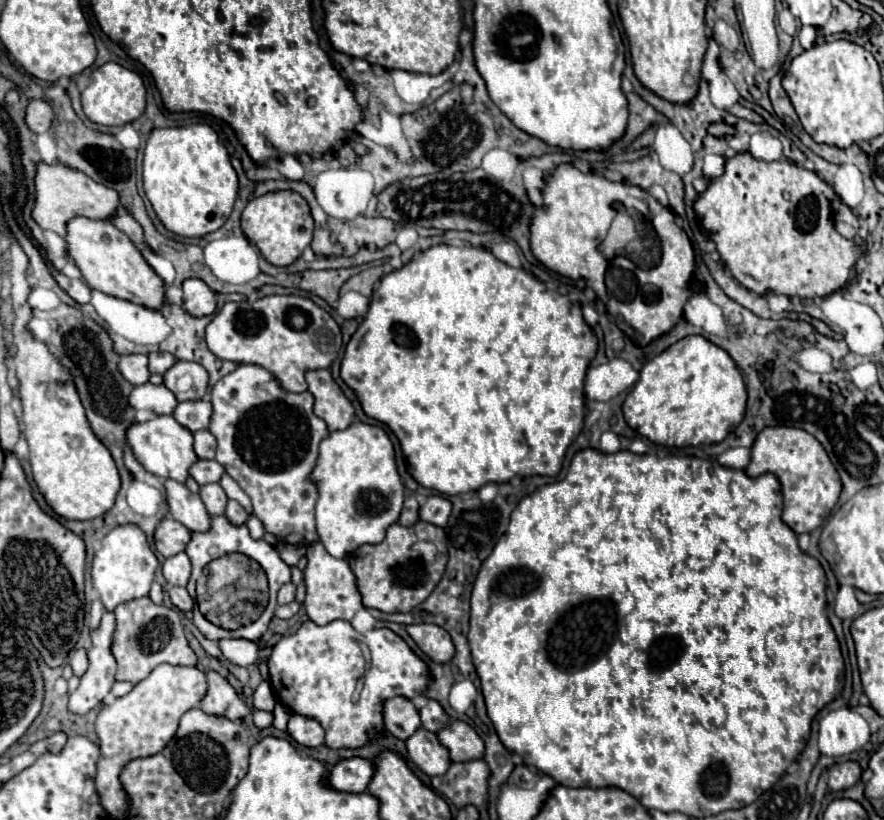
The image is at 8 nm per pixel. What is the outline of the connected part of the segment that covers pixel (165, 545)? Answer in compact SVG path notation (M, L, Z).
M171 516L163 518L161 524L157 526L155 532L155 548L163 554L163 556L175 556L179 552L185 550L185 546L191 540L191 530L185 528L181 522L173 520Z

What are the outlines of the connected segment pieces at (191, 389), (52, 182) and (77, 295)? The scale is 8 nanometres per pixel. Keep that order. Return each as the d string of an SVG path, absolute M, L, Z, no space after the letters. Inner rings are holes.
M177 362L165 374L165 386L177 396L179 402L185 400L201 400L207 394L209 374L197 362ZM185 376L185 390L179 388L179 380Z
M41 162L37 166L35 188L37 188L37 204L33 210L33 218L43 230L51 230L61 238L65 236L65 228L71 218L85 216L91 220L109 220L121 208L119 194L113 188L107 188L105 184L99 184L89 176L85 176L83 172L77 172L69 166L51 166Z
M61 274L61 288L79 304L87 304L91 300L91 288L83 280L71 280Z

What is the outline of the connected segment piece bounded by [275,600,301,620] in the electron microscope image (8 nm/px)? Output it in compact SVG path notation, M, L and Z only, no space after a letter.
M295 600L295 602L291 602L291 604L285 604L285 606L279 606L279 608L275 610L275 616L279 616L279 618L287 620L287 618L295 616L295 614L299 612L299 608L301 608L301 604L299 604L299 602Z

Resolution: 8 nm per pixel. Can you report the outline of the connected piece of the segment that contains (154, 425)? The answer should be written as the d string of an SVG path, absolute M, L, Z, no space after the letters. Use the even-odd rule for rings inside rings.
M157 416L155 420L133 424L127 430L127 442L135 454L135 458L145 466L147 472L159 478L171 478L181 484L189 478L189 468L199 460L193 450L193 434L181 426L173 416Z

